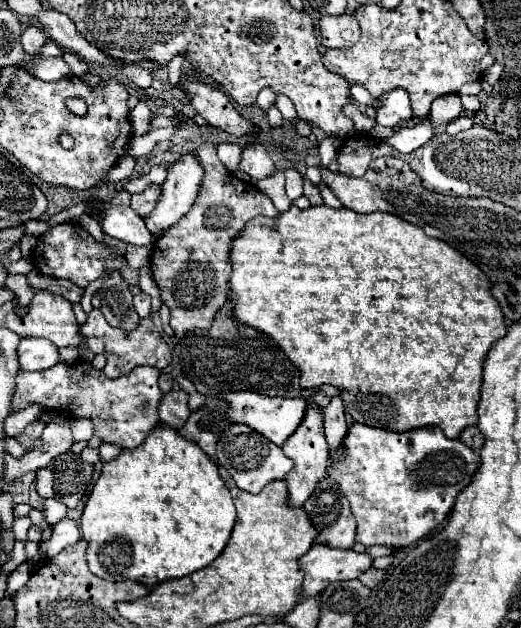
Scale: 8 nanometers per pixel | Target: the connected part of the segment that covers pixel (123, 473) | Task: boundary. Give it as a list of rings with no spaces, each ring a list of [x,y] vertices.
[[[157,425],[147,435],[145,443],[141,443],[137,449],[123,451],[117,459],[103,465],[101,477],[95,483],[95,487],[93,487],[89,499],[87,499],[83,515],[81,515],[81,521],[79,521],[81,539],[87,541],[87,565],[89,565],[89,571],[93,575],[105,579],[105,581],[123,581],[123,579],[127,581],[129,579],[129,581],[137,581],[137,583],[141,583],[145,587],[155,587],[157,583],[163,583],[167,579],[179,579],[179,577],[191,575],[191,573],[195,573],[195,571],[199,571],[203,567],[207,567],[225,549],[225,545],[229,541],[229,535],[233,531],[233,525],[235,525],[235,505],[233,505],[229,489],[225,487],[223,479],[217,473],[217,465],[207,455],[201,455],[201,451],[197,451],[197,443],[187,443],[187,439],[181,439],[181,435],[177,435],[175,429],[169,429],[165,425]]]

